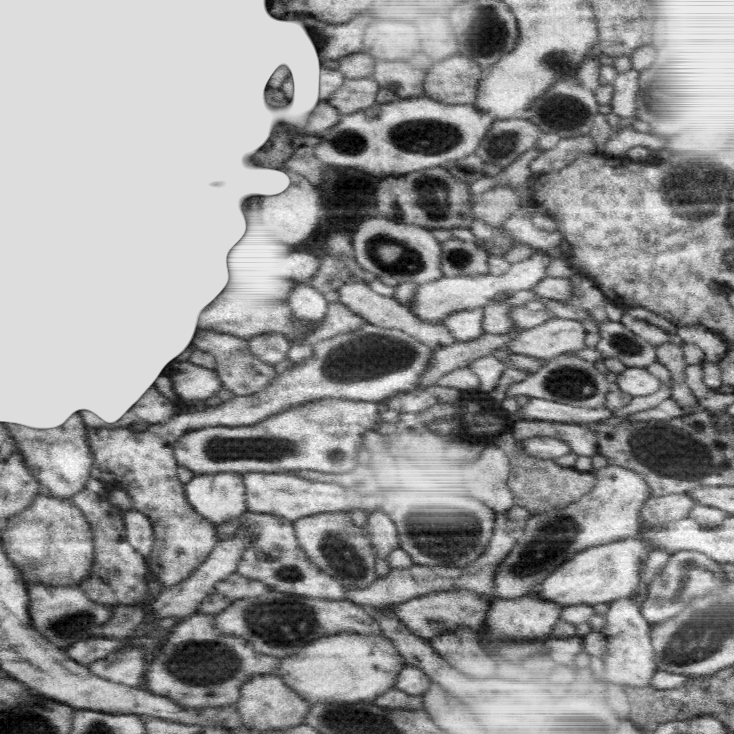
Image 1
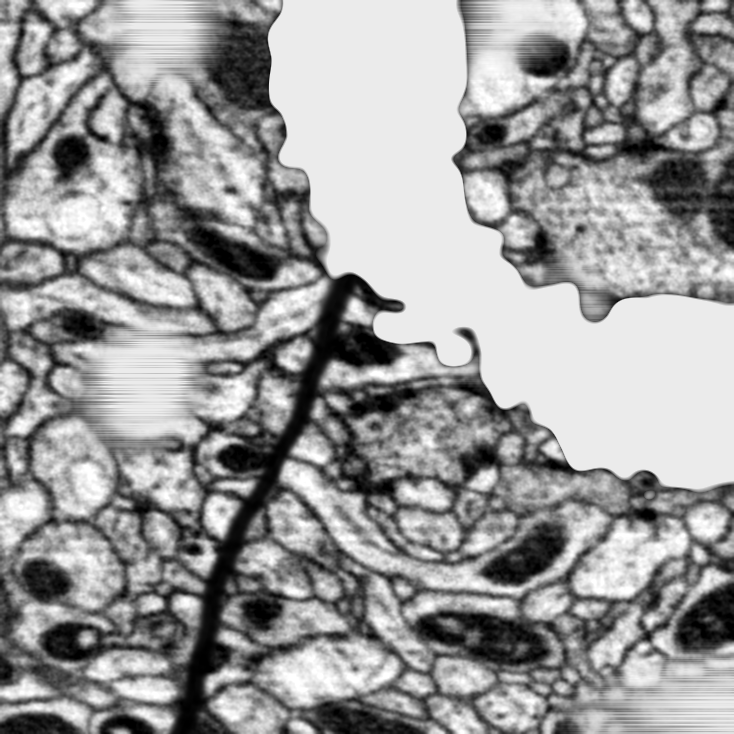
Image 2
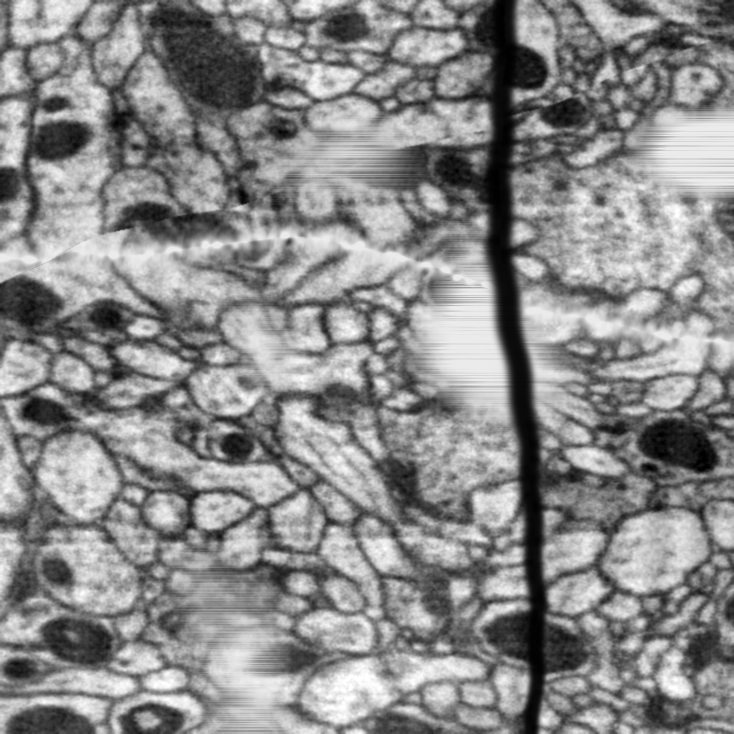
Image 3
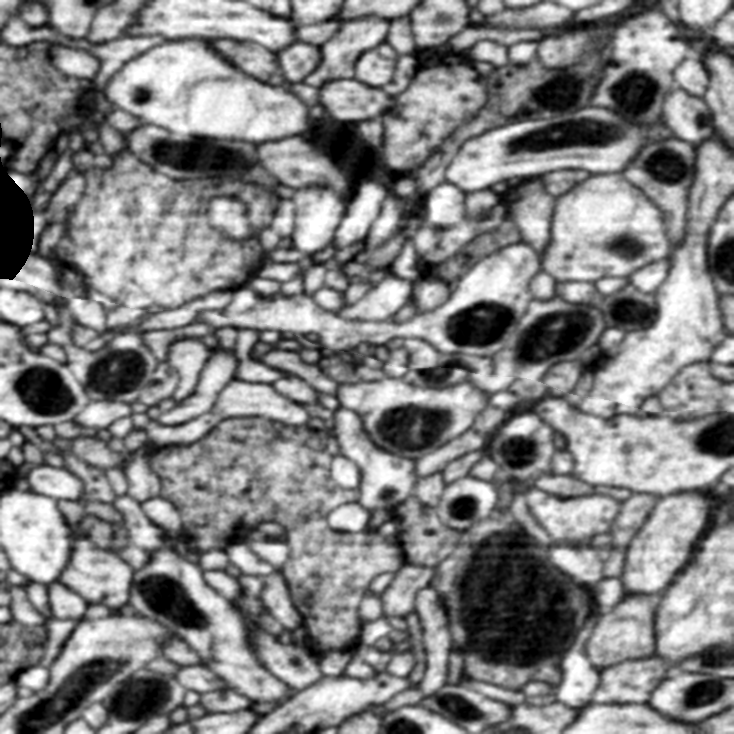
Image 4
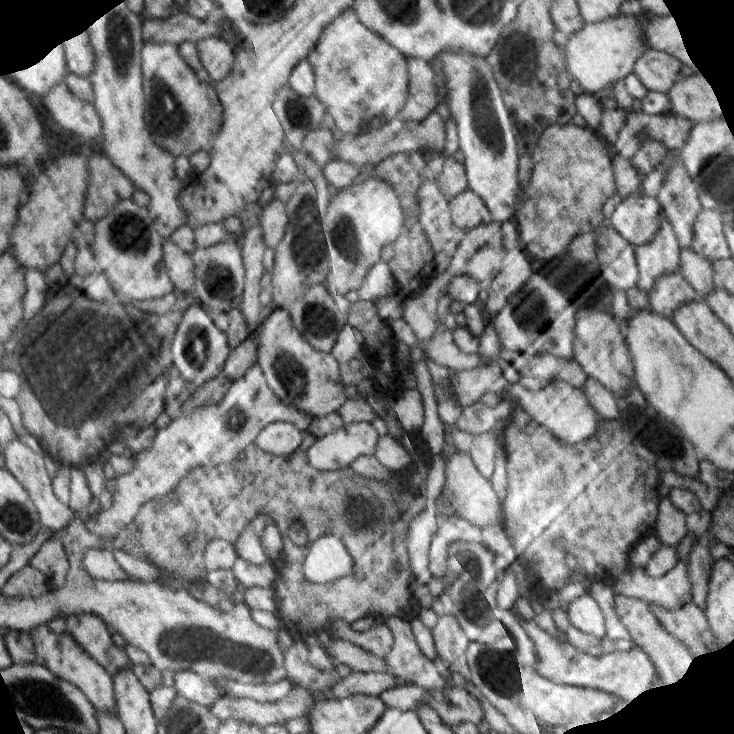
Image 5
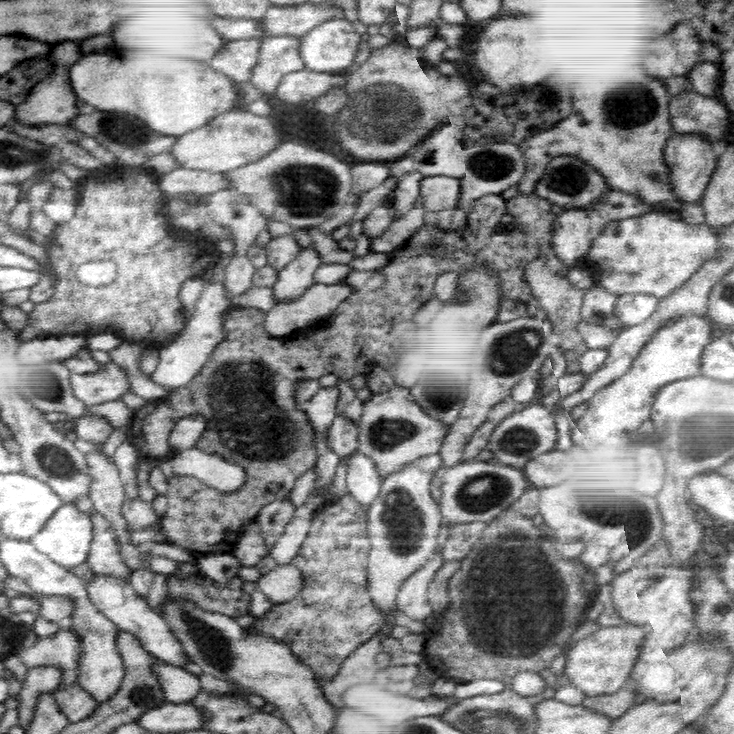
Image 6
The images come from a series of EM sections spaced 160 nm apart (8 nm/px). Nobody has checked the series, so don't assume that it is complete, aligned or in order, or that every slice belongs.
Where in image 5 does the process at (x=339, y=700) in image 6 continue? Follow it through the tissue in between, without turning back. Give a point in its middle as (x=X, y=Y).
(x=209, y=436)

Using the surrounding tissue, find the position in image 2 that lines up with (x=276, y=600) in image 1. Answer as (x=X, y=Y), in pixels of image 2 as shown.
(x=253, y=591)

